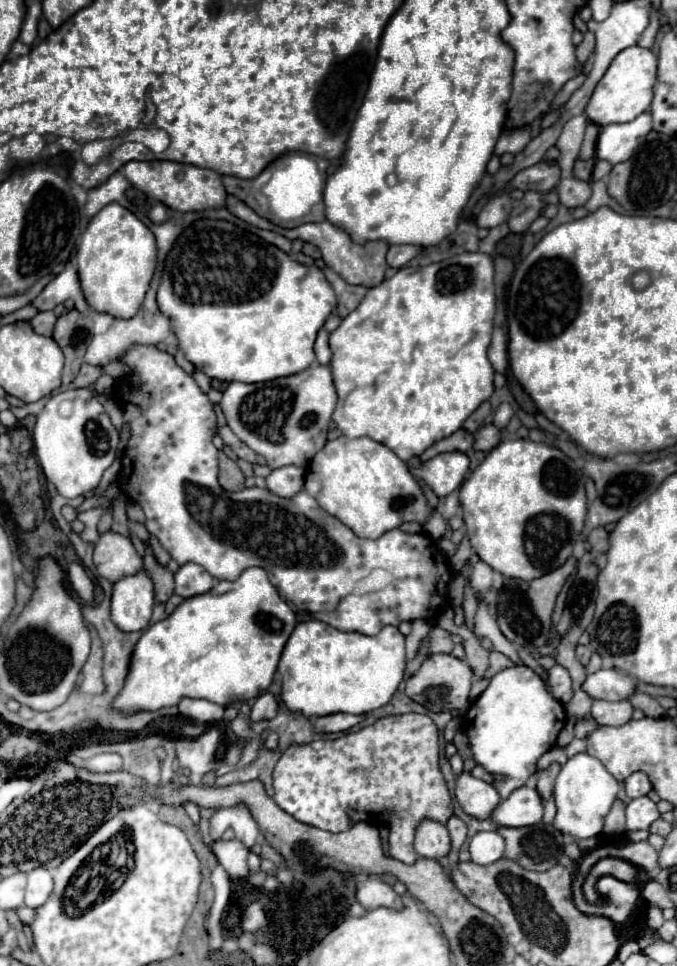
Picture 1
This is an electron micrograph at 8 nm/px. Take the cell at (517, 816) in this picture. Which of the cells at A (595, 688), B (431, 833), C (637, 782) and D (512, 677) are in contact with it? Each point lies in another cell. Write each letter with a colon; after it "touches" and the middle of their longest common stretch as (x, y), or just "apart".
A: apart
B: apart
C: apart
D: touches (514, 790)

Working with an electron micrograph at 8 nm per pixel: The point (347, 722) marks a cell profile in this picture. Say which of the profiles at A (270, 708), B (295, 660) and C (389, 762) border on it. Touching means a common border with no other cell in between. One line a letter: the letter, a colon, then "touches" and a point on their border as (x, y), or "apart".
A: apart
B: touches (339, 712)
C: touches (344, 733)

